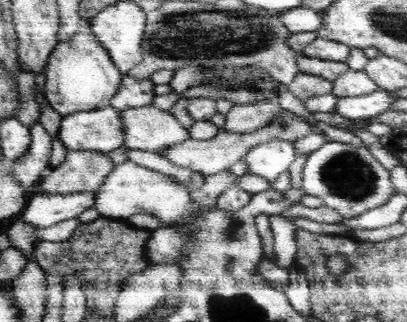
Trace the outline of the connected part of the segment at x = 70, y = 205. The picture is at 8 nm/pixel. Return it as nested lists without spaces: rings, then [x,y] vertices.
[[[77,191],[72,193],[38,192],[29,196],[28,204],[20,214],[20,220],[25,221],[25,223],[31,223],[34,230],[45,228],[52,224],[57,224],[57,222],[61,222],[62,220],[78,217],[79,214],[83,214],[87,208],[93,208],[95,196],[97,196],[97,191]]]

